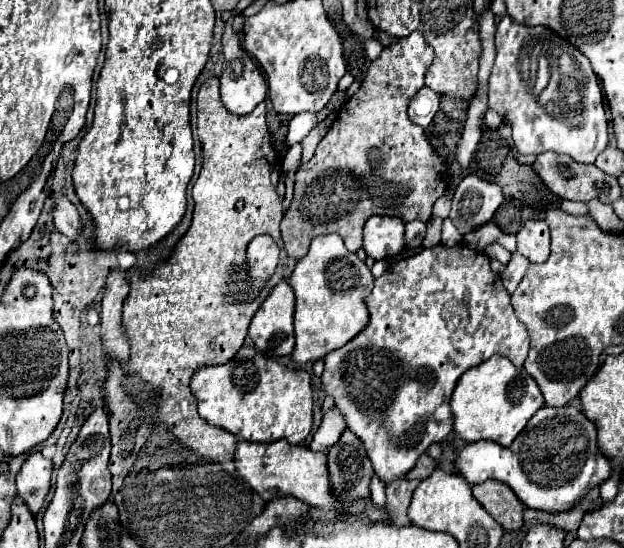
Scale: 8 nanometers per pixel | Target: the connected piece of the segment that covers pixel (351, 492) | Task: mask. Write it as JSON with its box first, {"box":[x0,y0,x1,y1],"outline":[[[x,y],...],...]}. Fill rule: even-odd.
{"box":[327,429,373,503],"outline":[[[347,429],[339,443],[327,451],[327,457],[335,495],[345,503],[365,499],[369,495],[373,467],[361,439]]]}

